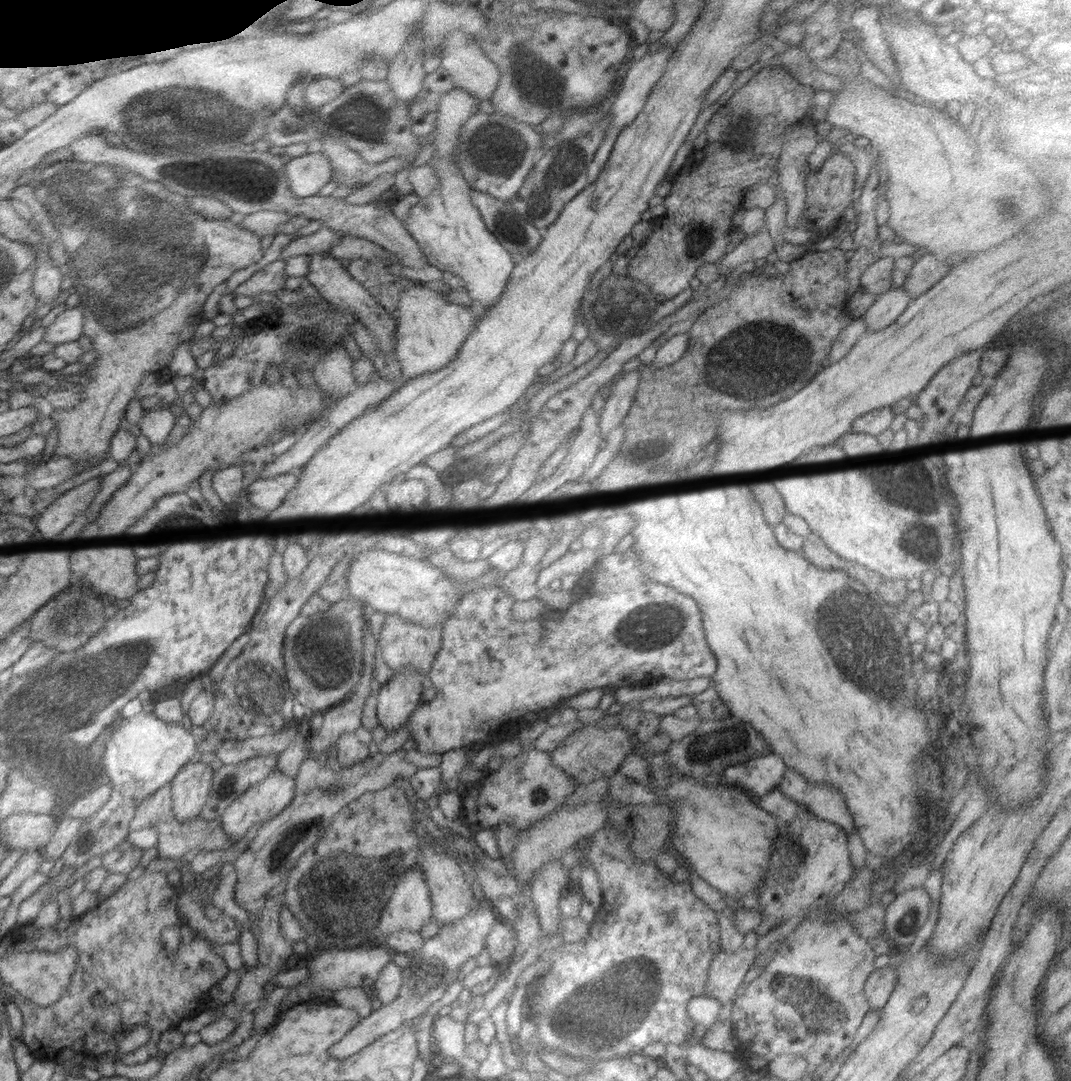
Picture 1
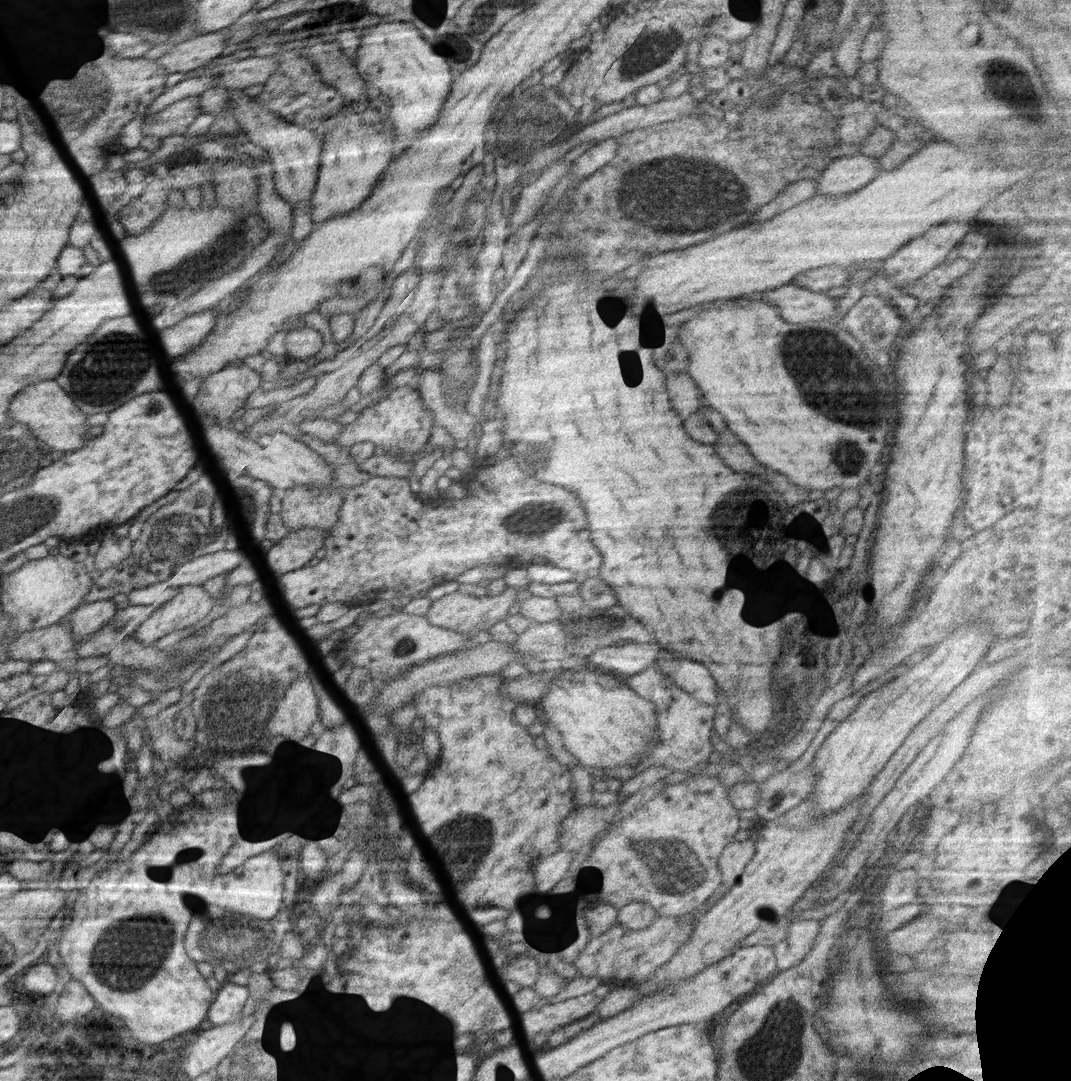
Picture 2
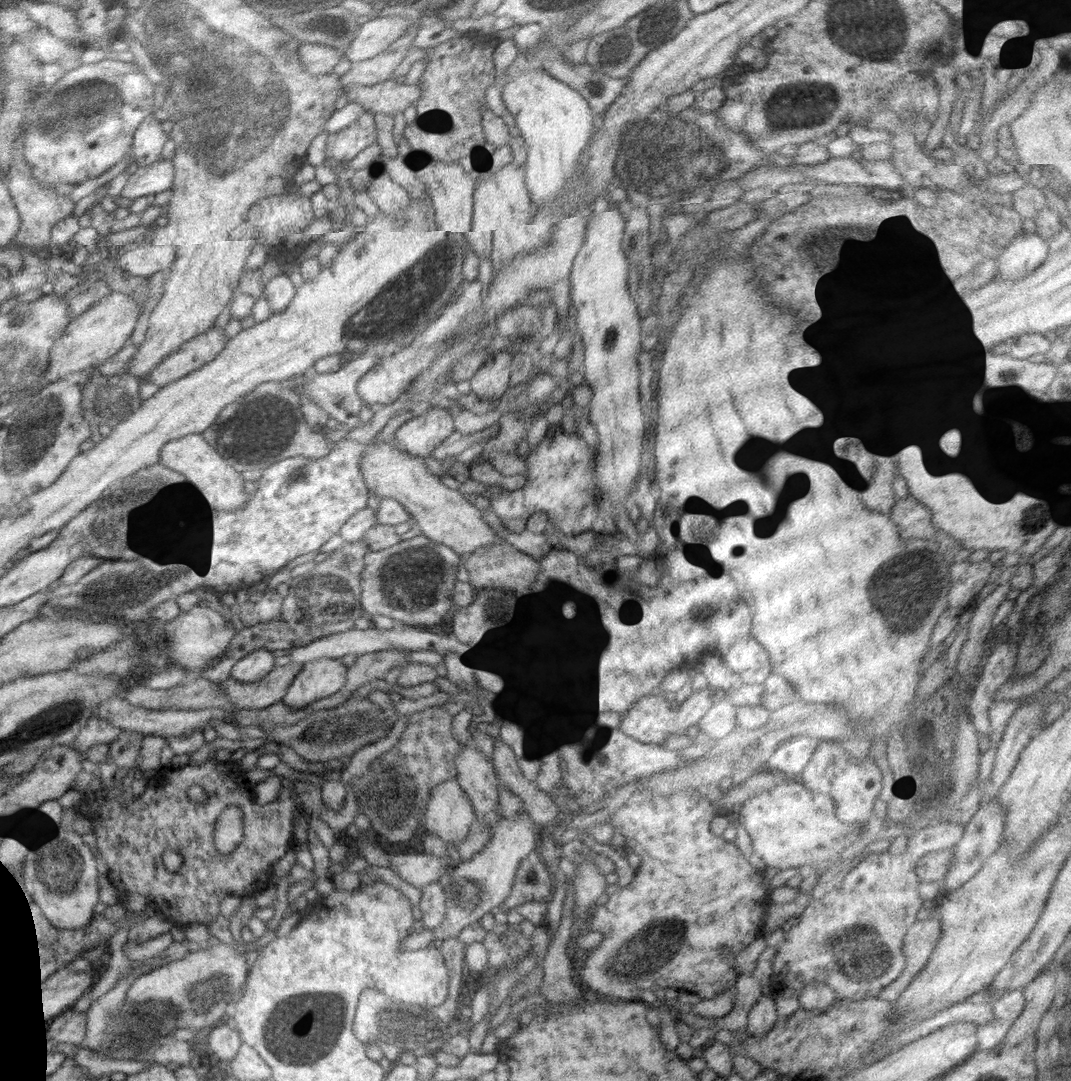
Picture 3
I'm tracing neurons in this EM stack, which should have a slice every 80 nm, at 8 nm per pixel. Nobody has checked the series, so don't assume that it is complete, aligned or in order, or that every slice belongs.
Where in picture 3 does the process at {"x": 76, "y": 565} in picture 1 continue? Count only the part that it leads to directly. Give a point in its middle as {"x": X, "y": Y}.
{"x": 218, "y": 485}

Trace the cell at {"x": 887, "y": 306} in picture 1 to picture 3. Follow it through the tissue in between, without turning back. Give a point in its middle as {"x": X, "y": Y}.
{"x": 1025, "y": 254}

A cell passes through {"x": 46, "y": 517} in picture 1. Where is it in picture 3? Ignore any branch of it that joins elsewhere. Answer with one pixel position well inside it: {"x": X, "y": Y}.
{"x": 203, "y": 350}

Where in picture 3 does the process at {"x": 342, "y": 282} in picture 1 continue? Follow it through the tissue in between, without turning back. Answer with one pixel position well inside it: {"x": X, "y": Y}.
{"x": 452, "y": 194}

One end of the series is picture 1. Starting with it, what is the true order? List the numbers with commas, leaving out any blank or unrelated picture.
1, 2, 3

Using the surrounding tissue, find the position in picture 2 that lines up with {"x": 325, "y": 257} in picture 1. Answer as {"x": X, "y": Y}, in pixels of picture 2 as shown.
{"x": 239, "y": 86}

